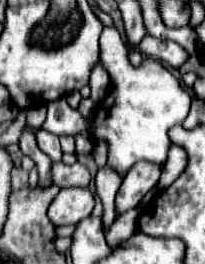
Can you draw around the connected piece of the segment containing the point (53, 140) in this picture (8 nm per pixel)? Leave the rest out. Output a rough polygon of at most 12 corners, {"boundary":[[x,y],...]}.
{"boundary":[[37,132],[39,148],[53,160],[61,160],[59,138]]}

